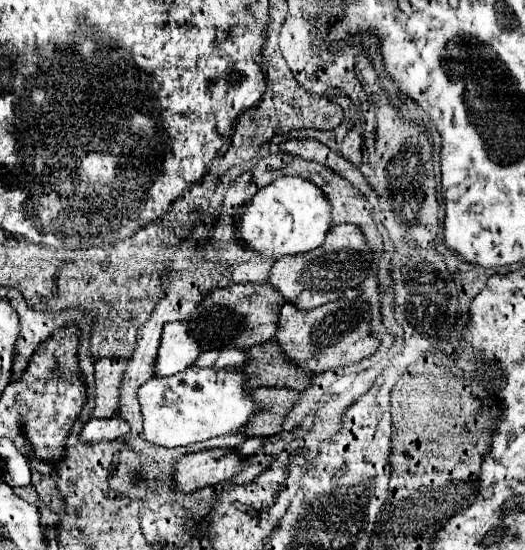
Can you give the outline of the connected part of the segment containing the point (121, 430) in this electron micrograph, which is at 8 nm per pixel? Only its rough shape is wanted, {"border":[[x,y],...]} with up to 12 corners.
{"border":[[90,419],[82,443],[112,441],[128,433],[124,419]]}

